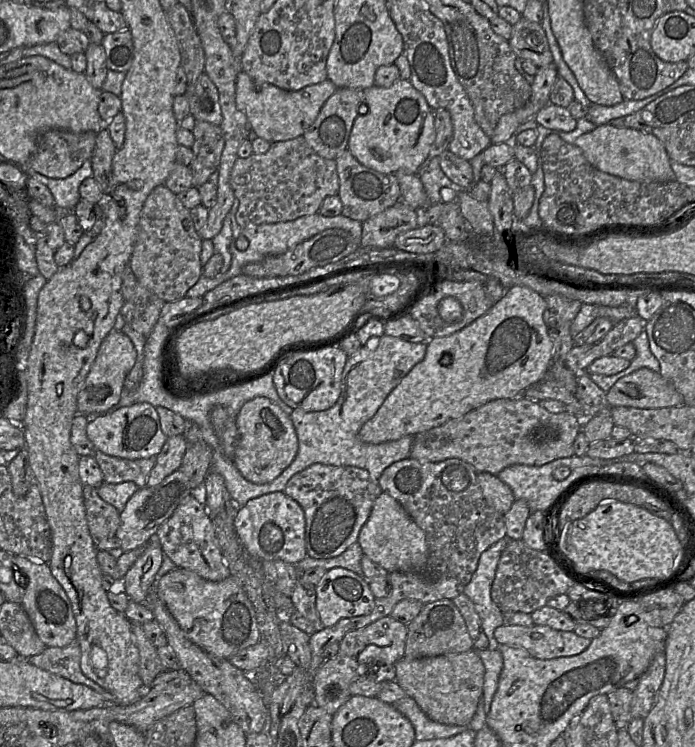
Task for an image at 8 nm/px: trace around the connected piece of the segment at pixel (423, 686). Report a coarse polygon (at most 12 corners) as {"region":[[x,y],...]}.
{"region":[[475,650],[395,664],[431,720],[470,725],[485,667]]}

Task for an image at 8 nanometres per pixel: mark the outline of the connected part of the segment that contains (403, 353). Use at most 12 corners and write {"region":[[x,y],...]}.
{"region":[[383,335],[348,357],[326,411],[294,409],[298,452],[374,480],[410,458],[415,436],[382,444],[361,427],[426,355]]}

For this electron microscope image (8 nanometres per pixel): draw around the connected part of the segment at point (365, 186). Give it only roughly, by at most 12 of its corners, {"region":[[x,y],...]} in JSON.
{"region":[[335,161],[341,215],[364,222],[401,201],[394,174]]}

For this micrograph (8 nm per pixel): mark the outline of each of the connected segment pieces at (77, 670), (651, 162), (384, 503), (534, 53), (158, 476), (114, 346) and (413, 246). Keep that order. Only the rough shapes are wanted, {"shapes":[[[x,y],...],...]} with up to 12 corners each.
{"shapes":[[[77,642],[47,647],[27,661],[106,700],[114,695],[83,674]],[[604,124],[574,145],[594,168],[638,182],[676,180],[651,133]],[[376,499],[357,543],[389,573],[428,571],[424,531]],[[524,18],[512,26],[517,58],[538,68],[553,62],[545,32]],[[167,438],[145,486],[156,486],[180,469],[187,440]],[[113,329],[77,395],[77,413],[100,415],[120,400],[136,362]],[[425,225],[399,234],[393,247],[434,253],[447,244],[444,230]]]}

